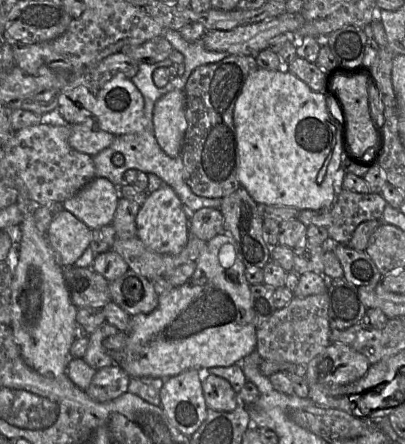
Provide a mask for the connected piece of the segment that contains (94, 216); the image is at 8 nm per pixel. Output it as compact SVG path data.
M94 177L62 205L90 229L111 225L118 201L119 187L105 178Z

